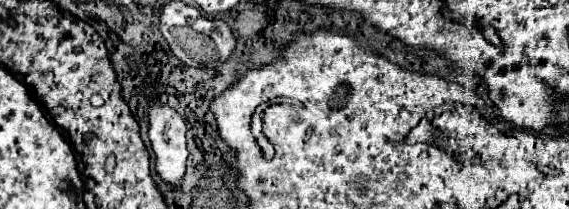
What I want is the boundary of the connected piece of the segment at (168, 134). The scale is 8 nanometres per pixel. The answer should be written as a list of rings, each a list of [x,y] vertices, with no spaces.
[[[170,107],[150,109],[150,141],[156,155],[156,173],[172,191],[178,191],[186,173],[186,123]]]

